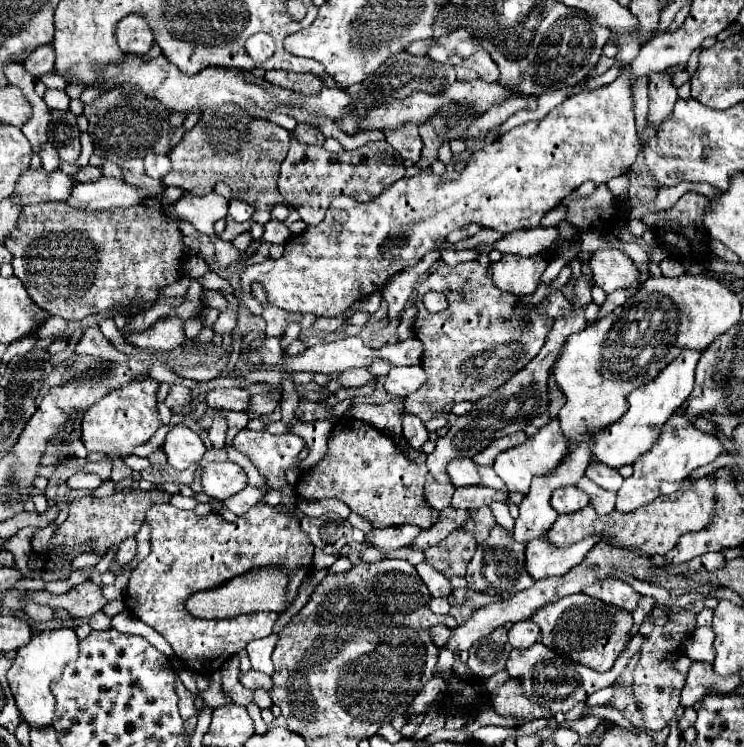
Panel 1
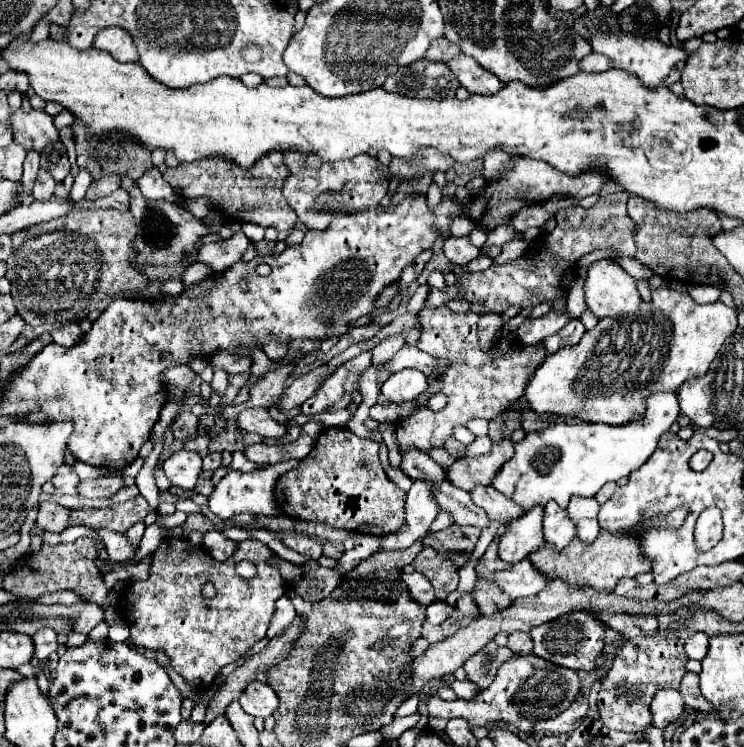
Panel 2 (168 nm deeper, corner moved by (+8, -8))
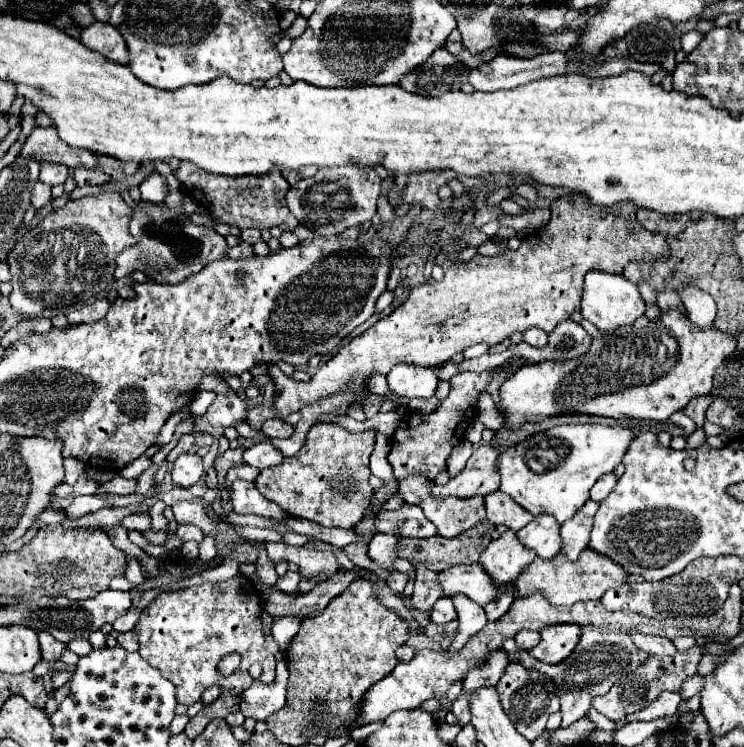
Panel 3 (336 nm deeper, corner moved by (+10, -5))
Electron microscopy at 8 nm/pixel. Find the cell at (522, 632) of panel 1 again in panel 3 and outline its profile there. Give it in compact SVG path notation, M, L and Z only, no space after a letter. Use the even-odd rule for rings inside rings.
M520 631L520 635L516 635L514 639L516 639L520 649L528 651L540 643L540 633L538 631Z

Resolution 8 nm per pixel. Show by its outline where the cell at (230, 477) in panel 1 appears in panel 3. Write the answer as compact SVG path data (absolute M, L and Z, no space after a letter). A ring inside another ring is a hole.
M234 481L232 485L232 505L236 513L254 513L270 519L286 519L288 513L280 505L268 501L254 483Z

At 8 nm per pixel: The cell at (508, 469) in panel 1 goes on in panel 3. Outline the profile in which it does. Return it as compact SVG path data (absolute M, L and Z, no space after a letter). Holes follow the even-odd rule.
M558 425L536 433L498 455L496 471L502 477L500 491L532 515L546 513L558 523L564 523L588 501L590 487L600 475L614 471L634 437L636 433L628 427L604 425Z

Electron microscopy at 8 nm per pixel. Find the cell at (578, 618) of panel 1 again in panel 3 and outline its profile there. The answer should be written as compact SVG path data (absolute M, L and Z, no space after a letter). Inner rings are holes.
M572 625L544 627L544 631L540 633L542 633L542 641L528 653L534 659L550 665L564 661L574 651L580 639L580 627L572 627Z

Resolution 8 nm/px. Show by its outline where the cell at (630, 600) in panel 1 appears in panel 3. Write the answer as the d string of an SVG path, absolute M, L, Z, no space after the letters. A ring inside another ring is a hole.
M630 633L632 641L636 643L636 647L640 647L642 651L646 651L648 655L656 655L656 657L670 657L676 655L676 647L674 643L670 643L664 637L654 637L654 635L640 635L640 633Z

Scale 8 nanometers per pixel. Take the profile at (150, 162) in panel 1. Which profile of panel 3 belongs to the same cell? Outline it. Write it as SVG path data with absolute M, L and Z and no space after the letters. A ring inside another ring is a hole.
M152 173L150 177L146 177L146 181L140 185L140 193L142 199L148 203L162 203L164 197L168 195L168 185L166 179L160 173Z

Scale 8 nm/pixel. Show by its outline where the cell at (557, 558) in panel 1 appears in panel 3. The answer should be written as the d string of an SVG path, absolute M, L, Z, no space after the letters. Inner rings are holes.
M478 563L450 567L448 571L438 573L436 581L442 587L444 597L464 595L478 605L490 603L496 595L496 591L492 591L492 583L488 583L488 577Z

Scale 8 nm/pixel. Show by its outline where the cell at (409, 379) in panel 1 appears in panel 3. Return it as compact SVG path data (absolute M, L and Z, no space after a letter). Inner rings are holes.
M394 365L388 373L388 385L398 397L422 397L428 399L436 393L438 377L432 367L418 367L418 365Z

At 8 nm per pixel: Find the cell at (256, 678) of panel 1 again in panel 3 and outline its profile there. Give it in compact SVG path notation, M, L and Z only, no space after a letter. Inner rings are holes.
M280 661L274 683L270 685L256 683L256 687L250 687L248 691L242 693L240 711L256 721L268 719L272 713L280 711L286 705L286 681L288 681L288 667L286 661Z

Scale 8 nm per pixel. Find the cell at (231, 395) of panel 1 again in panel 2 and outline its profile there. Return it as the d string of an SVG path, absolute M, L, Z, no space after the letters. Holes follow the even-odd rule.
M260 408L260 410L242 410L236 418L238 426L246 432L256 432L260 436L266 436L266 438L282 438L286 434L286 426L284 424L278 424L270 418L268 410L266 408Z

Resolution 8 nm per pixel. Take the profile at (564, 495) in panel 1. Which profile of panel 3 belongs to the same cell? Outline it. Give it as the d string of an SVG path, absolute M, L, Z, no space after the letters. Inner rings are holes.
M552 515L534 517L516 533L516 537L542 559L552 559L560 551L560 525L552 519Z

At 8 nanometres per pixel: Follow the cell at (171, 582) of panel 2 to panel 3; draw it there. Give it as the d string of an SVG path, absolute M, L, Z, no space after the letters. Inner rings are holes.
M236 575L222 583L202 583L182 591L160 593L136 627L140 639L140 655L154 669L162 673L176 687L176 701L182 705L194 705L204 689L220 687L246 691L260 675L262 683L274 681L274 655L280 651L278 643L266 635L262 627L262 601L254 585L248 585L244 575ZM226 653L238 653L242 657L240 669L224 677L216 671L218 661ZM260 665L260 667L254 667Z

